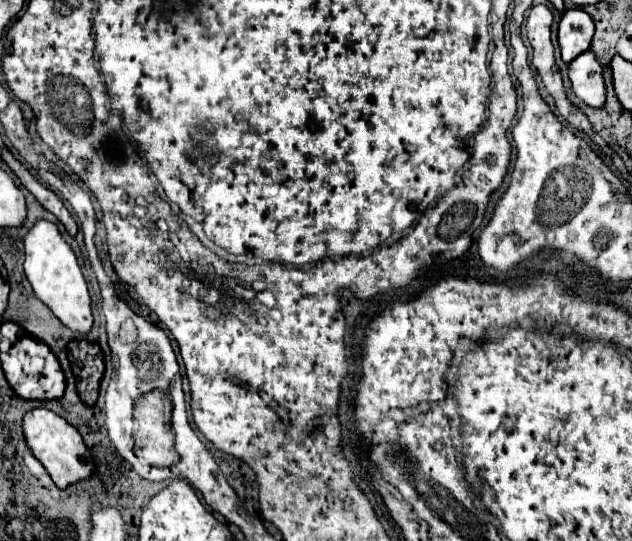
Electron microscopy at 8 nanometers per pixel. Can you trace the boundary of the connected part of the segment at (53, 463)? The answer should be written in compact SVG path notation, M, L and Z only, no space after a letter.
M35 408L25 414L23 420L23 434L27 446L31 448L33 456L47 468L49 476L57 484L57 488L67 488L79 480L91 478L95 474L95 462L91 452L87 450L81 434L61 416L47 408Z

